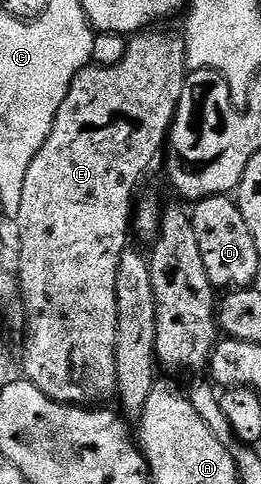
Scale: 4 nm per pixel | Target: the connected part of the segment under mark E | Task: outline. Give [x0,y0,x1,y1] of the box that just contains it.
[16,30,188,406]

